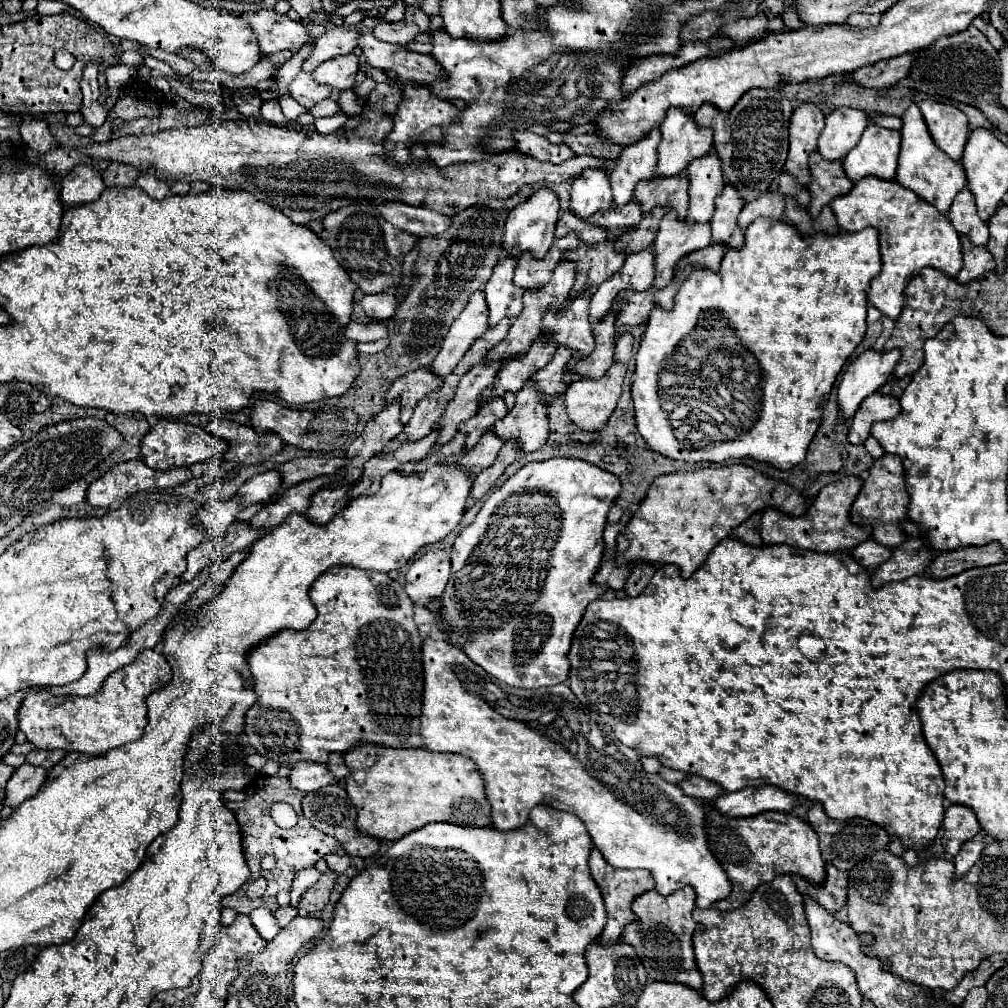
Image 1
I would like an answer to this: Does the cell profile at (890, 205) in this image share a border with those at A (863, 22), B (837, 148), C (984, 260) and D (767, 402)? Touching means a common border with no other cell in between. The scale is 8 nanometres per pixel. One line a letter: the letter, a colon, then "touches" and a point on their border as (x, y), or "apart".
A: apart
B: apart
C: touches (962, 256)
D: touches (879, 254)

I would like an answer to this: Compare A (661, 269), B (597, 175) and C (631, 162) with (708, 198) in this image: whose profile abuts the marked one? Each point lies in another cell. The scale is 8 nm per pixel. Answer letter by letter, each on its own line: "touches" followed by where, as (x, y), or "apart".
A: touches (695, 223)
B: apart
C: apart

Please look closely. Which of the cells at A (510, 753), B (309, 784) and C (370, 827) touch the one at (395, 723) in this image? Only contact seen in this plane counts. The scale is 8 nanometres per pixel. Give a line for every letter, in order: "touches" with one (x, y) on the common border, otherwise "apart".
A: touches (422, 693)
B: touches (309, 761)
C: touches (383, 745)

